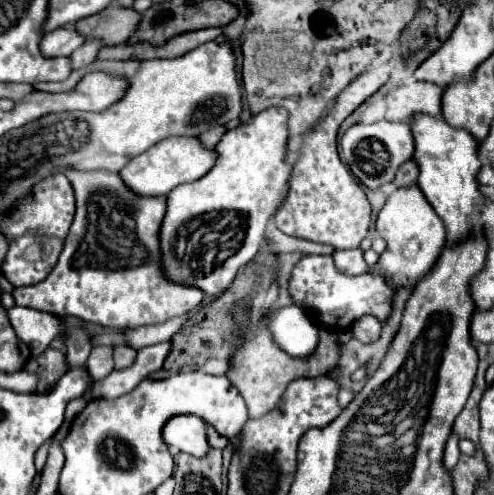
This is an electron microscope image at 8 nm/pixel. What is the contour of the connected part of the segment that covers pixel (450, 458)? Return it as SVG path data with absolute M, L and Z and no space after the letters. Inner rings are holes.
M451 433L451 437L449 437L449 441L447 441L447 447L445 447L445 457L443 457L443 465L445 465L445 469L447 471L451 471L455 465L457 465L457 461L459 461L459 447L457 447L457 435L455 433Z

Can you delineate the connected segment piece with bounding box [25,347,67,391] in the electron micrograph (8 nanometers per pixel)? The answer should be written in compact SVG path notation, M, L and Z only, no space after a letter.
M47 349L41 357L37 359L31 359L27 365L25 365L27 371L39 371L41 373L41 379L39 379L39 387L37 391L49 391L51 389L51 383L55 379L59 379L59 375L63 371L67 371L67 363L65 363L65 355L57 349Z

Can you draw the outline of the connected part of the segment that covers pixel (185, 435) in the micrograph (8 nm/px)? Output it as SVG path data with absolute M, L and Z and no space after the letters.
M173 415L163 427L163 439L169 447L203 457L209 449L205 437L205 423L197 415Z

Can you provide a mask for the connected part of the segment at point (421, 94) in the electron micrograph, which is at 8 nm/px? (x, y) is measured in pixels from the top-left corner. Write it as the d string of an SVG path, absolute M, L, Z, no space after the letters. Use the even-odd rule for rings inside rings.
M415 81L411 85L399 87L387 99L387 121L409 121L413 113L439 115L441 113L443 89L429 81Z

